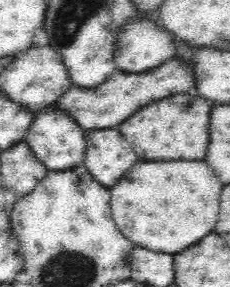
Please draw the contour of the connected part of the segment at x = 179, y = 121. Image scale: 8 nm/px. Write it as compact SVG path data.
M197 92L181 93L148 104L117 127L125 140L135 148L135 154L145 162L161 160L205 160L209 144L209 114L211 106Z

